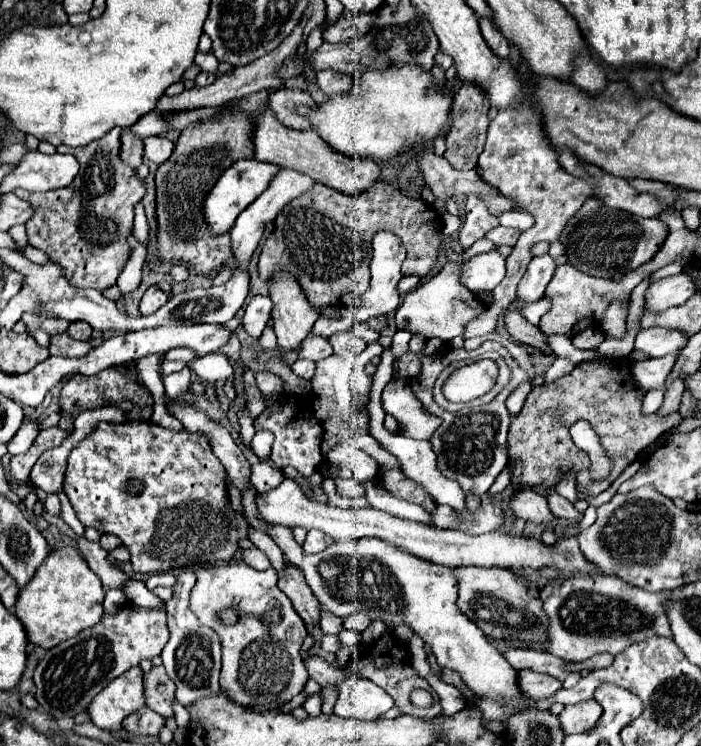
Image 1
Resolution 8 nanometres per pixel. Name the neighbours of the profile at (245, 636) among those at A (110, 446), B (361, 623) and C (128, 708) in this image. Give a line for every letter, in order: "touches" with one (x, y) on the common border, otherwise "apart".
A: touches (223, 564)
B: apart
C: apart

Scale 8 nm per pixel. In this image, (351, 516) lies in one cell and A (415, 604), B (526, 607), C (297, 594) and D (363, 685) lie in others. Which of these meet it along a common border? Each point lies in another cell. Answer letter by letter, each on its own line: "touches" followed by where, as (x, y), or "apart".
A: touches (397, 548)
B: touches (488, 566)
C: apart
D: apart

